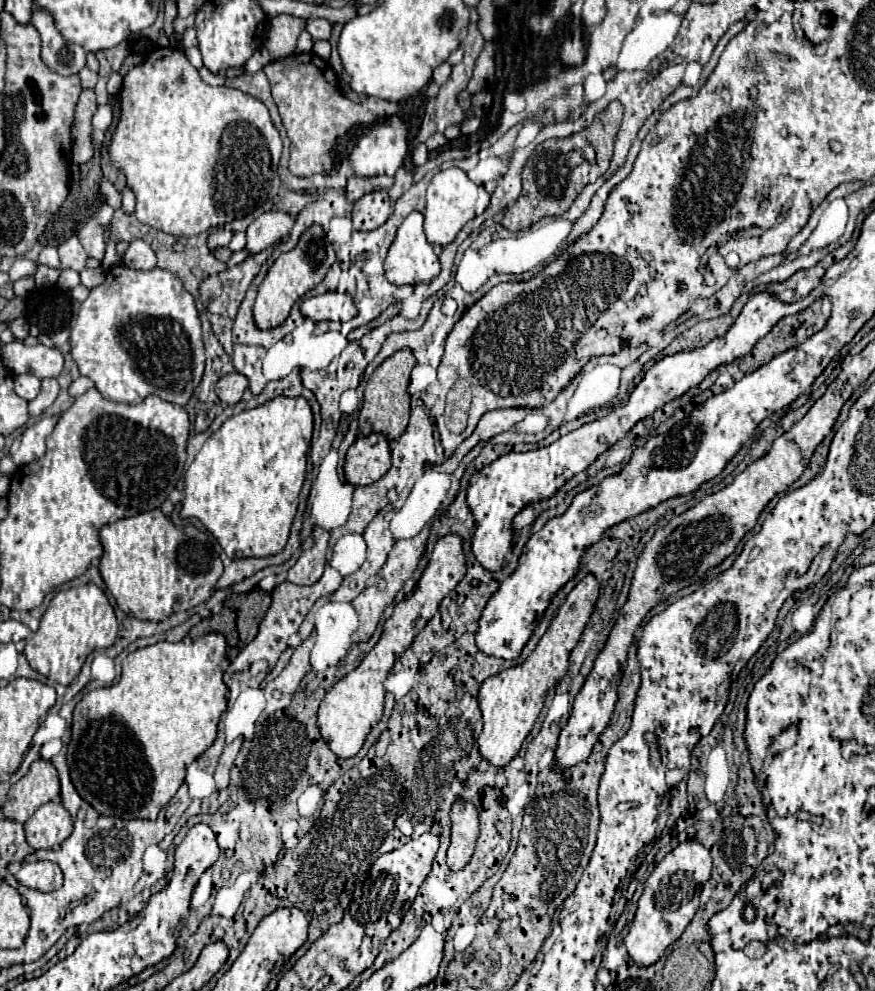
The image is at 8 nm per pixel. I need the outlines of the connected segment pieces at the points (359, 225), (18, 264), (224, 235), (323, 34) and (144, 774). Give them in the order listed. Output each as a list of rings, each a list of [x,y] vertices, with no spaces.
[[[387,190],[369,192],[353,204],[353,230],[375,230],[393,212]]]
[[[17,258],[9,270],[9,278],[15,282],[19,278],[33,278],[37,272],[37,262],[29,258]]]
[[[217,230],[217,232],[213,232],[213,234],[209,234],[209,238],[207,238],[207,246],[213,250],[213,248],[219,248],[219,246],[227,246],[229,244],[229,240],[231,240],[231,236],[233,236],[233,232],[229,232],[229,230]]]
[[[321,18],[307,22],[307,32],[313,36],[313,40],[329,40],[331,28],[333,28],[331,22],[321,20]]]
[[[203,634],[193,642],[157,642],[129,652],[121,662],[121,680],[113,686],[87,692],[73,712],[73,730],[67,750],[71,780],[99,814],[123,820],[155,820],[159,810],[175,796],[183,784],[187,766],[201,756],[217,738],[217,724],[227,710],[227,686],[223,682],[221,662],[227,654],[223,634]]]

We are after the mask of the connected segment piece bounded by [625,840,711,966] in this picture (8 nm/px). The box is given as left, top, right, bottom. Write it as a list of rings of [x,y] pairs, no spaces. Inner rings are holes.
[[[697,840],[679,844],[653,868],[637,902],[637,914],[633,918],[633,924],[625,936],[627,954],[637,966],[655,964],[661,956],[665,956],[665,950],[685,932],[687,924],[697,912],[701,886],[709,880],[709,876],[711,856],[709,850]]]

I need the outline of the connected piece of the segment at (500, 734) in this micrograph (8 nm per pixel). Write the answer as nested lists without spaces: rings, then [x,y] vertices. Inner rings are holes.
[[[587,574],[583,580],[575,584],[569,592],[565,602],[559,606],[557,614],[553,616],[547,632],[537,642],[535,650],[527,656],[527,660],[519,666],[507,668],[495,676],[489,676],[479,686],[479,708],[483,714],[483,730],[477,738],[479,754],[491,762],[493,766],[501,768],[507,766],[521,748],[521,742],[531,732],[549,688],[557,686],[557,682],[567,674],[569,668],[569,652],[581,638],[585,624],[595,608],[599,596],[599,582],[593,574]]]

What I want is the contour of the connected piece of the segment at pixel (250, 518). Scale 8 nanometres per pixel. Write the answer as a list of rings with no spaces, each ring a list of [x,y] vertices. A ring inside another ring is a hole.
[[[277,396],[257,408],[243,410],[223,422],[223,426],[207,438],[193,464],[185,474],[185,500],[181,518],[195,516],[219,540],[225,554],[233,560],[249,556],[279,554],[289,538],[289,528],[297,512],[299,492],[305,480],[307,450],[313,432],[311,406],[303,396]]]

